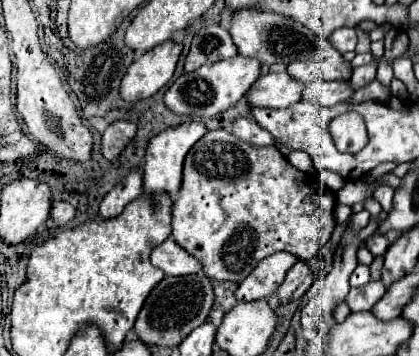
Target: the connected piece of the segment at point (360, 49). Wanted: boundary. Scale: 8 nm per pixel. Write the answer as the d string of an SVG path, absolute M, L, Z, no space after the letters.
M359 26L355 27L355 31L358 37L358 43L357 43L355 52L356 53L367 53L367 52L371 53L371 49L370 49L371 42L369 39L369 33L363 32L363 30L359 28Z

